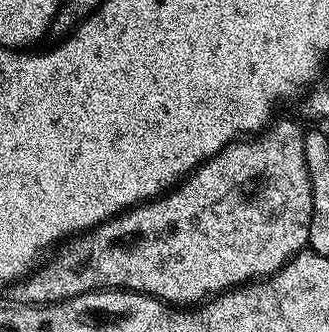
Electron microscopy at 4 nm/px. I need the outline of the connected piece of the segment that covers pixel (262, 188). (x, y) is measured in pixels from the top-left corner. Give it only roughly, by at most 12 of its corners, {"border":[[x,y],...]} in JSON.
{"border":[[274,120],[66,240],[26,305],[193,307],[308,246],[305,133]]}

